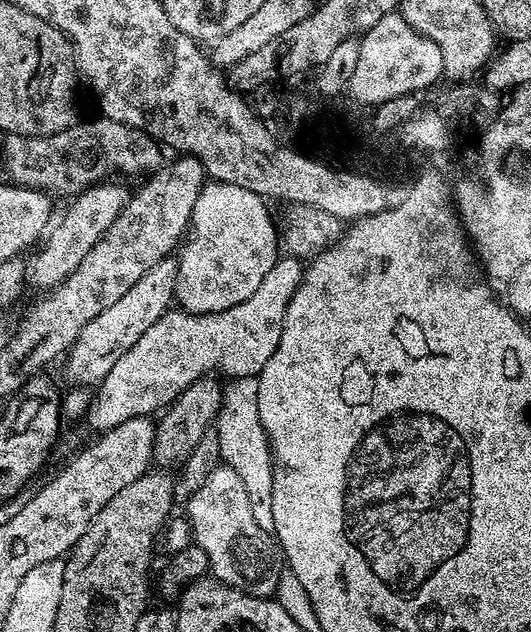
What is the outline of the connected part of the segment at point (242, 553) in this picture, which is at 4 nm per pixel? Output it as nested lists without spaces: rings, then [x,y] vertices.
[[[218,466],[208,481],[186,502],[186,508],[194,543],[206,552],[209,559],[211,579],[221,580],[232,588],[232,582],[227,581],[236,580],[236,568],[240,568],[240,562],[248,562],[248,550],[244,550],[248,528],[258,527],[258,518],[254,518],[254,510],[250,510],[250,498],[246,494],[246,486],[242,486],[242,478],[234,468]]]

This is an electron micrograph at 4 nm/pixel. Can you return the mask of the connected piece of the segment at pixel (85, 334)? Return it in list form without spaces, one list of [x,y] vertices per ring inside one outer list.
[[[169,258],[155,264],[114,306],[106,306],[98,318],[86,322],[82,330],[76,335],[76,341],[72,343],[68,356],[68,376],[73,380],[73,385],[96,386],[101,380],[109,374],[110,368],[114,366],[122,354],[130,350],[130,346],[142,337],[147,329],[158,318],[162,317],[164,312],[171,309],[176,295],[176,260]]]

